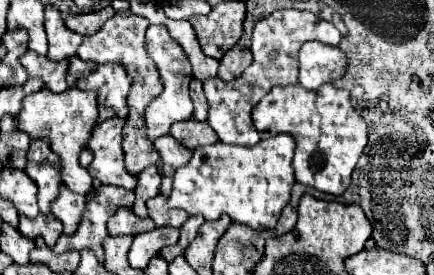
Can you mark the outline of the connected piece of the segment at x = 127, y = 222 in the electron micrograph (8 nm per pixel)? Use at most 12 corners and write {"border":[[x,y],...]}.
{"border":[[120,209],[108,221],[108,235],[138,235],[152,219],[136,219],[130,209]]}

